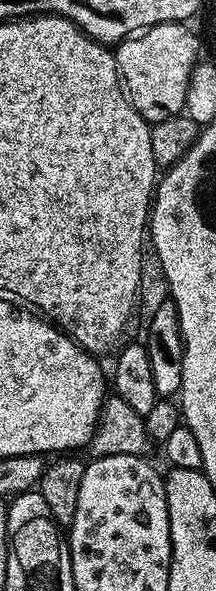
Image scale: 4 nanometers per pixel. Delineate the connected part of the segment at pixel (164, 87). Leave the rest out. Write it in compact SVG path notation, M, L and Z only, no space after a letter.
M165 23L119 42L114 50L121 84L127 100L148 123L156 123L184 112L189 75L200 60L199 41L183 23Z

